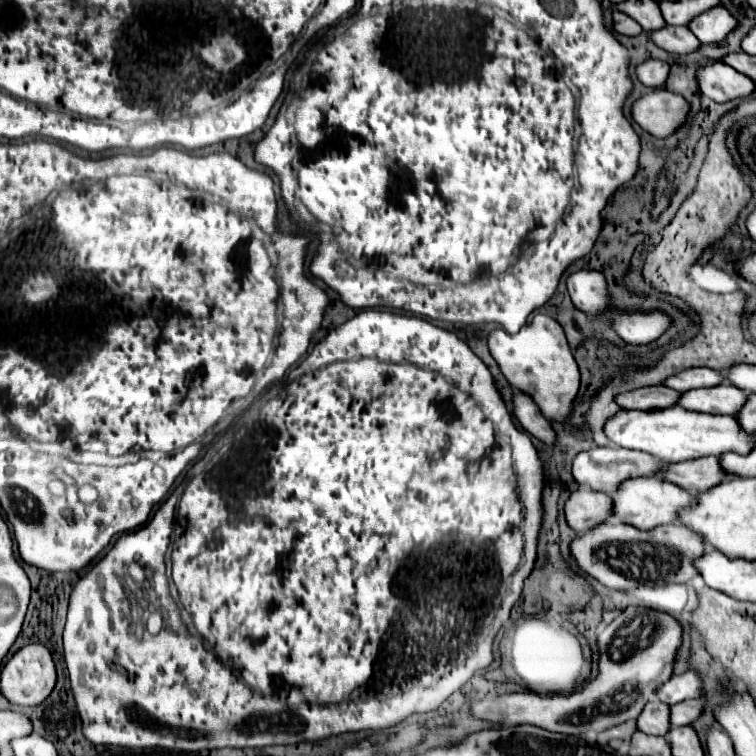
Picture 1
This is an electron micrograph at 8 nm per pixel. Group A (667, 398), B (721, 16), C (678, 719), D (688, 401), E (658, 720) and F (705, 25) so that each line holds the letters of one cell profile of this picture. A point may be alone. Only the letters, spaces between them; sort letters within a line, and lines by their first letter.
A
B F
C
D
E

